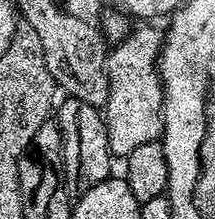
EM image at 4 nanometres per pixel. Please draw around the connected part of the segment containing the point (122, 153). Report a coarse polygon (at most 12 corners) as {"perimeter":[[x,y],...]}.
{"perimeter":[[131,28],[107,52],[108,147],[162,136],[164,33]]}

